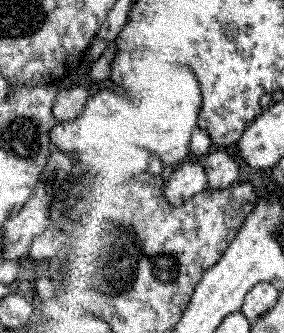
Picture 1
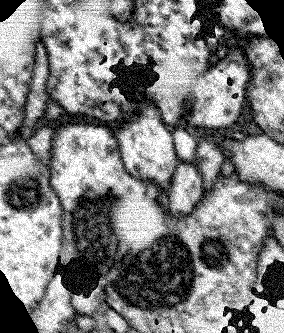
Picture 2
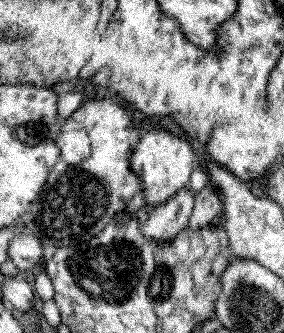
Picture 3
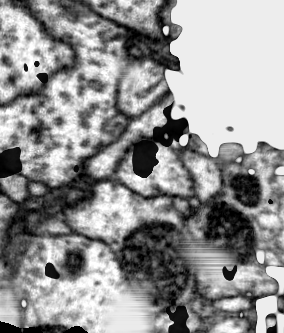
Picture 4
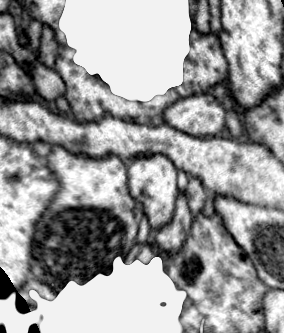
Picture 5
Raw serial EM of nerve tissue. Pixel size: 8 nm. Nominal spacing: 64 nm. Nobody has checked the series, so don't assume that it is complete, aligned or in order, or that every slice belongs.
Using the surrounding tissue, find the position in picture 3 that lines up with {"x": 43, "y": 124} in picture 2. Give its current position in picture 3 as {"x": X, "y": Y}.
{"x": 88, "y": 84}

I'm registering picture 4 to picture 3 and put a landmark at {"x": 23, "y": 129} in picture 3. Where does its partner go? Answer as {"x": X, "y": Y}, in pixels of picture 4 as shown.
{"x": 68, "y": 267}

